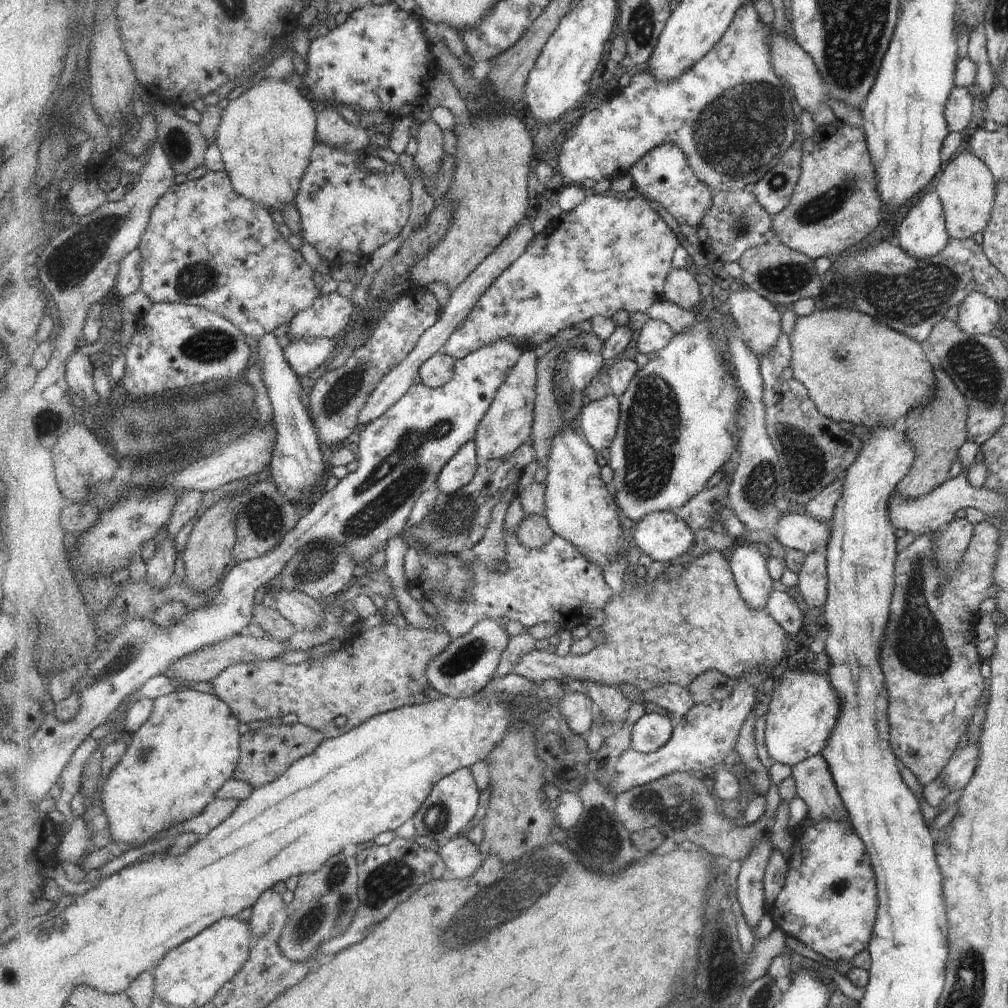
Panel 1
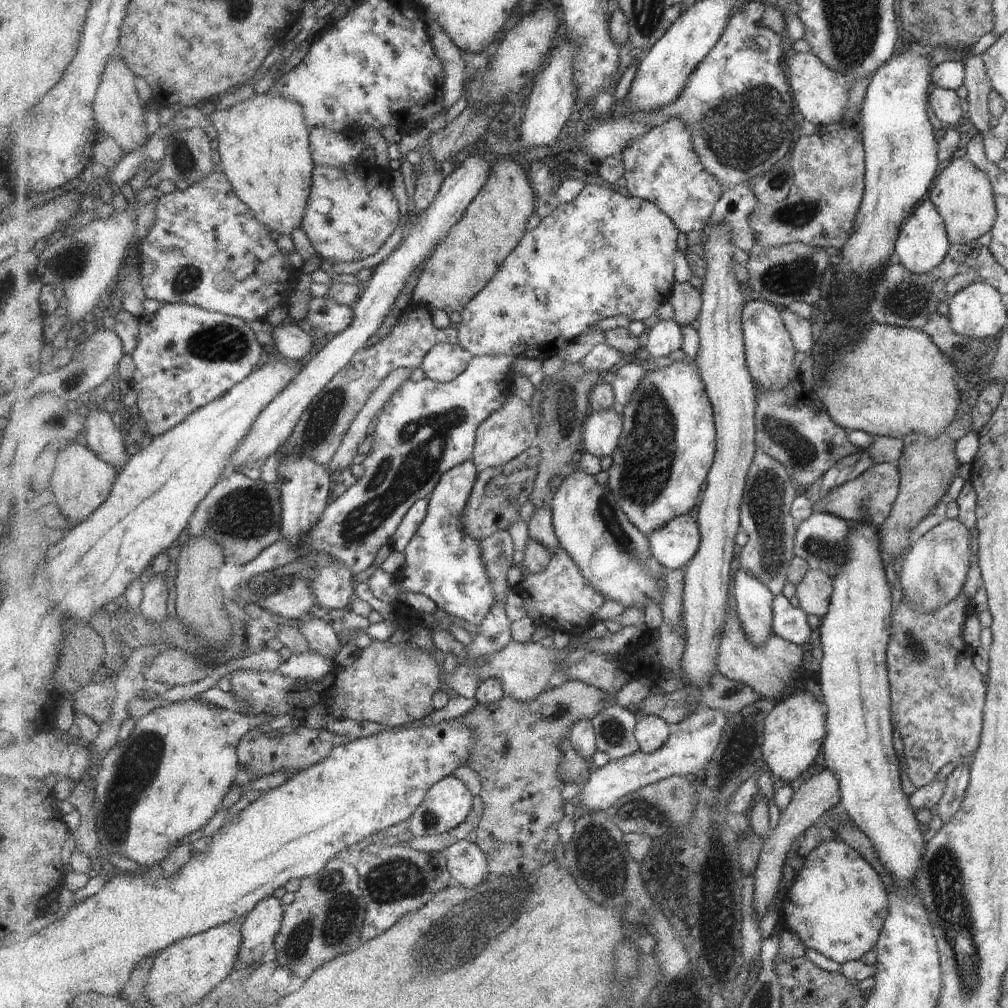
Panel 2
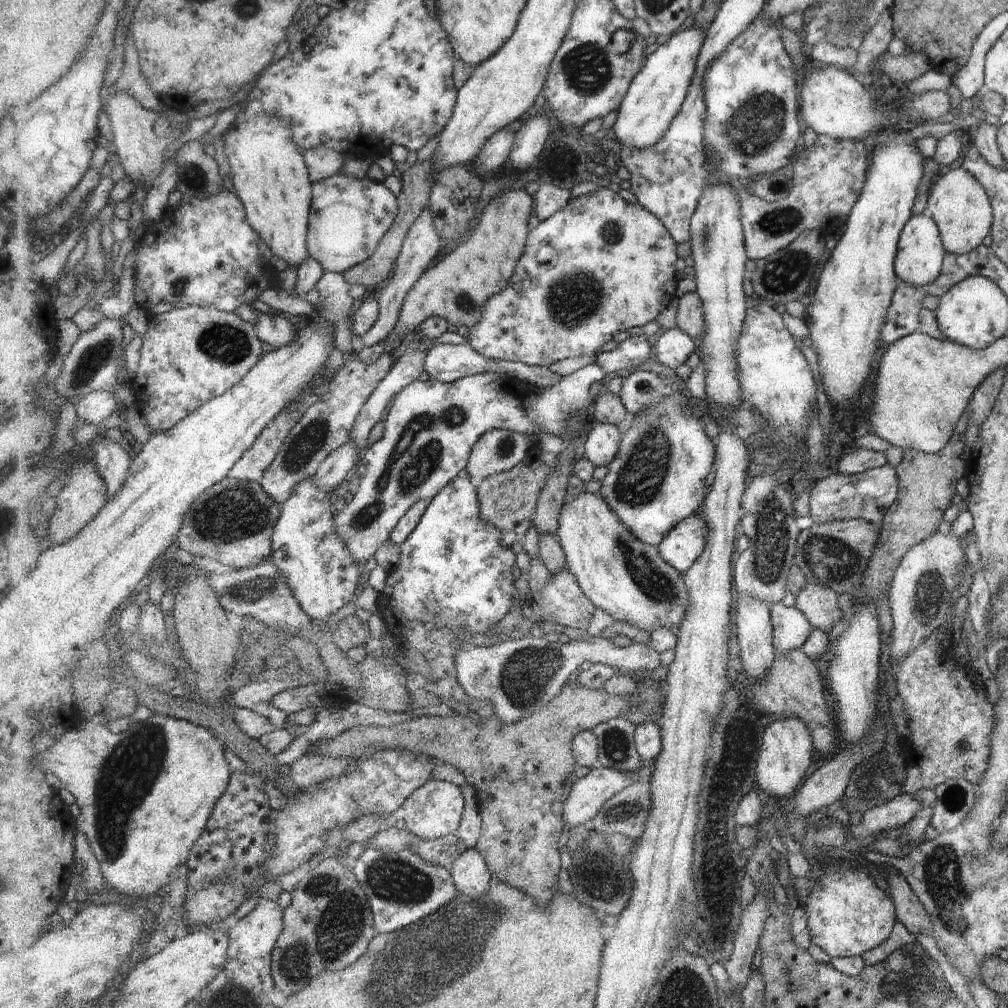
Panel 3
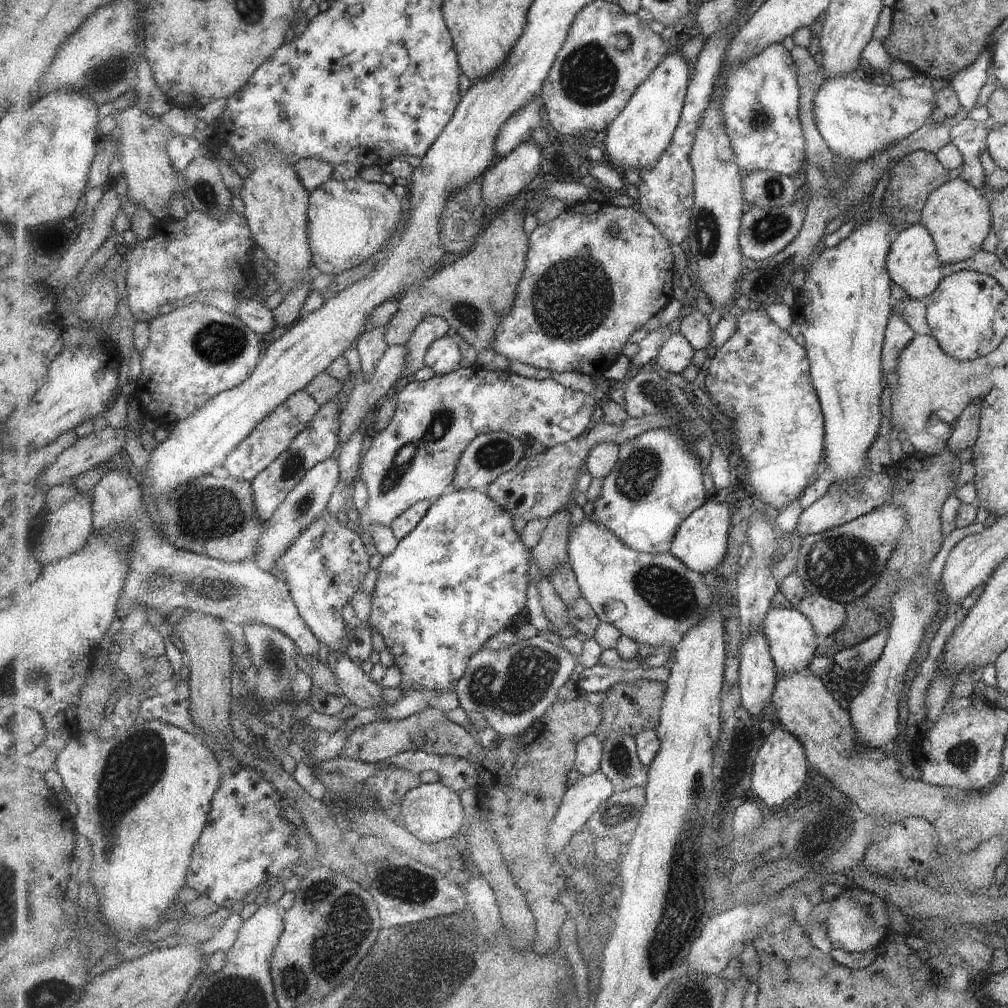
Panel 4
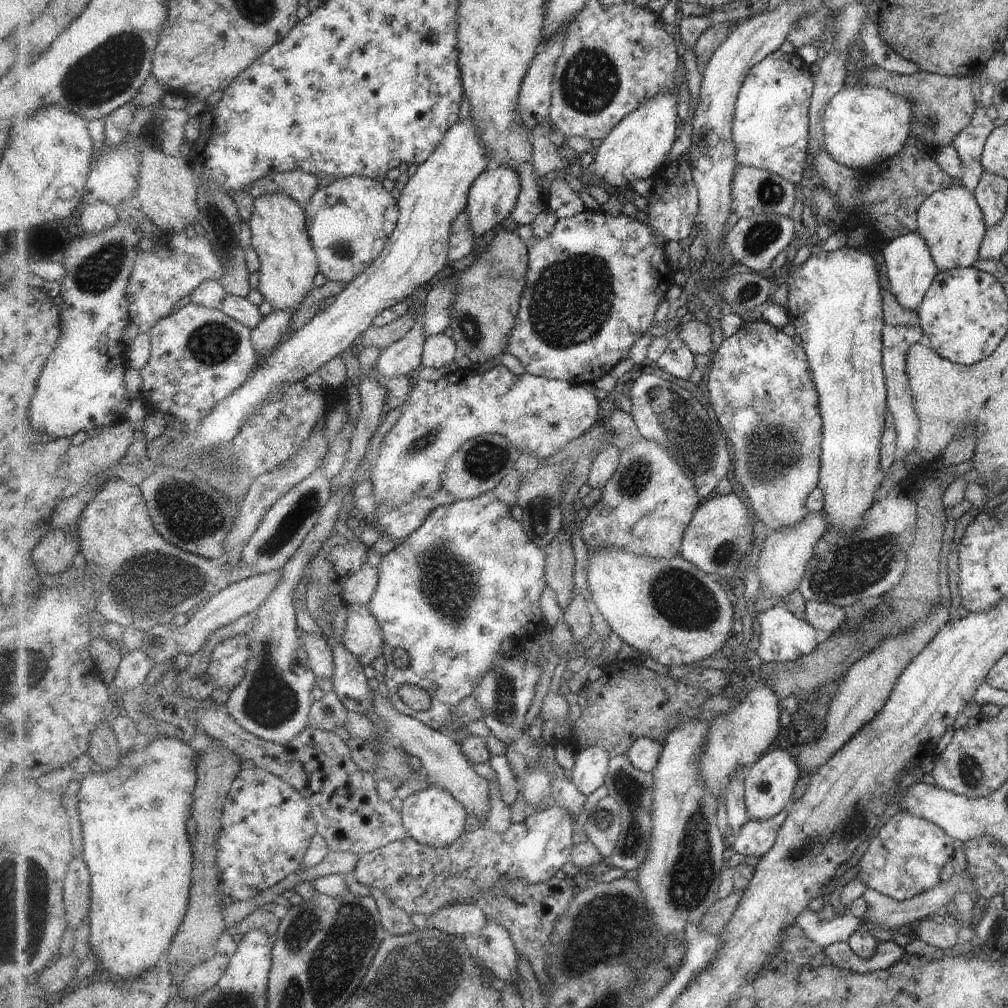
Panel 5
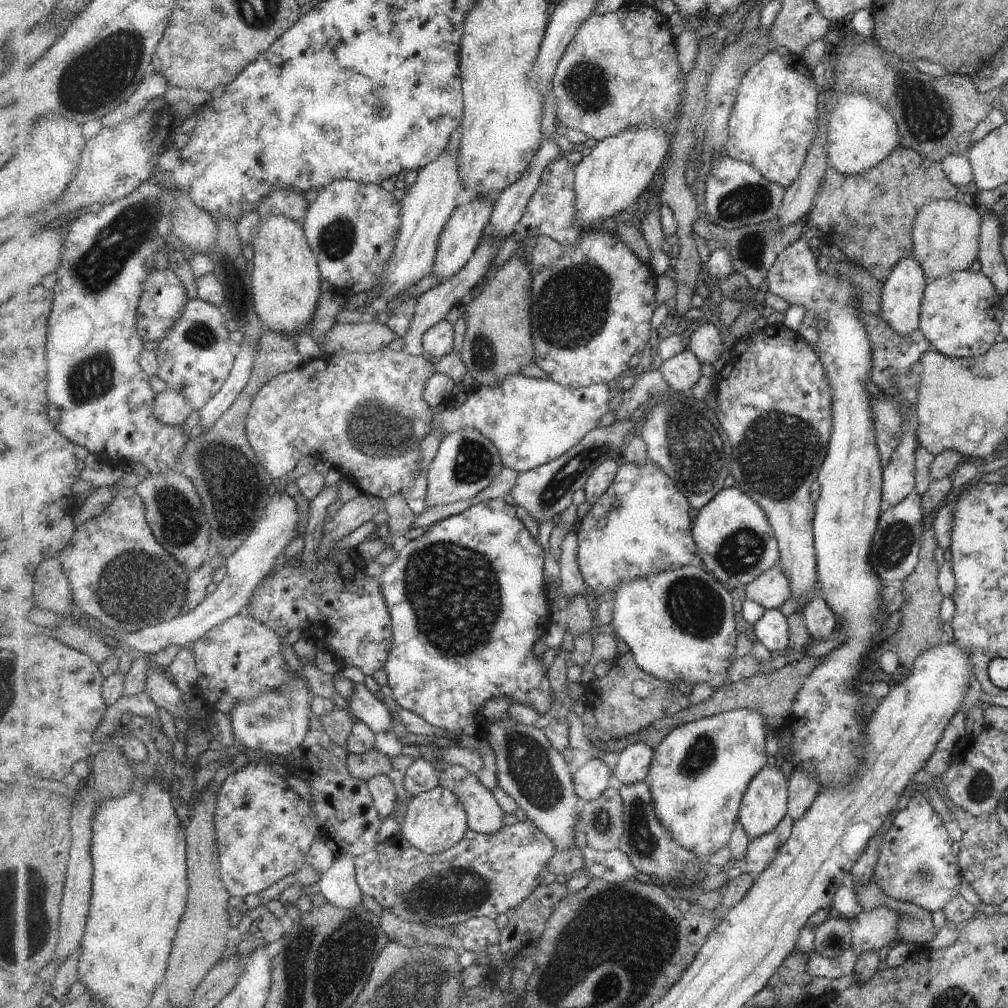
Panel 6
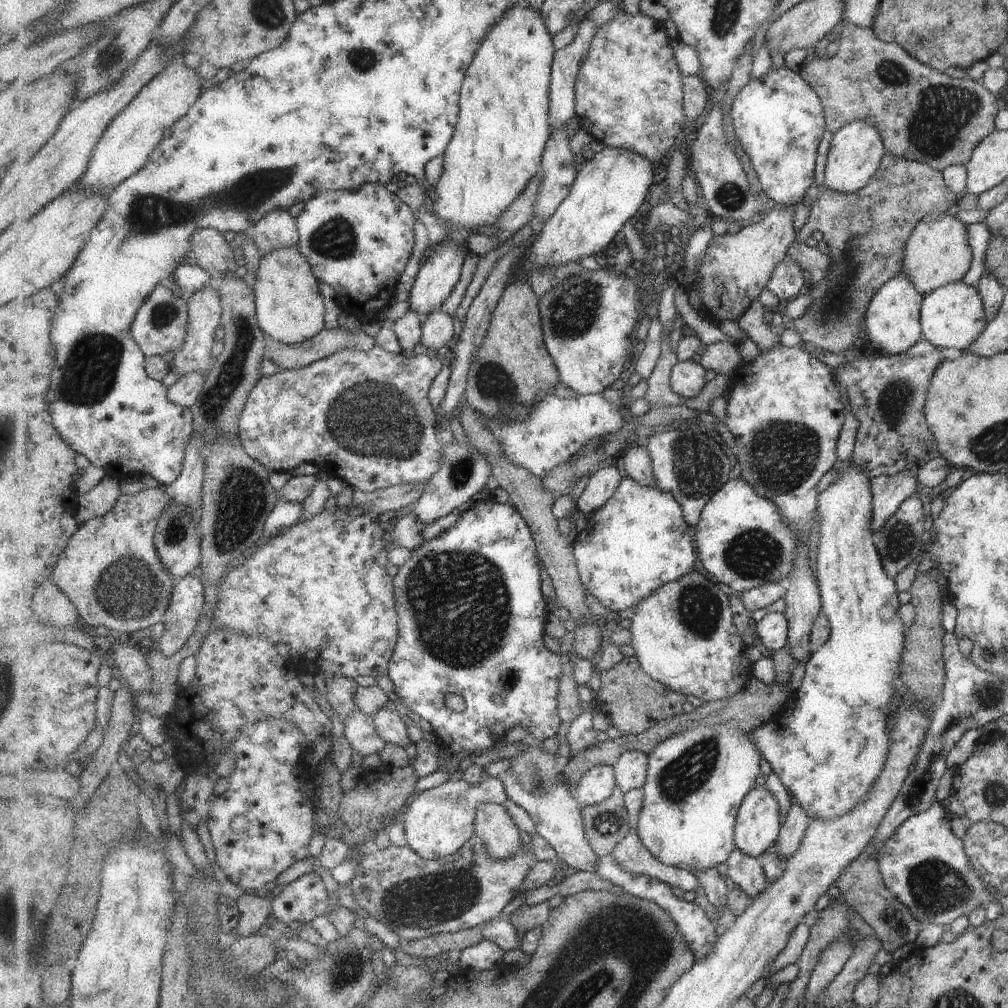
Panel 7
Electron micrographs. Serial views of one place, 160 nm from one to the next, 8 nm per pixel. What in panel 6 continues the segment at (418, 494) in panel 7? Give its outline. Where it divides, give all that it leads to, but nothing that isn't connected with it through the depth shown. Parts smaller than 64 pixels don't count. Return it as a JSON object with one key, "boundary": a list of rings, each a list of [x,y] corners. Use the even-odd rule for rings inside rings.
{"boundary":[[[361,493],[357,498],[343,504],[343,506],[324,524],[323,532],[329,531],[335,536],[351,534],[373,516],[385,510],[383,498]]]}

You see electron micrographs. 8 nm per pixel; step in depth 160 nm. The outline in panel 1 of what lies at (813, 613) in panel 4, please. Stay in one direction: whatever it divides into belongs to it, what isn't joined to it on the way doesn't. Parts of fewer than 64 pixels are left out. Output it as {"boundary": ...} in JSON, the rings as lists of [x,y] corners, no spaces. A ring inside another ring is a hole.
{"boundary":[[[824,552],[807,554],[800,570],[798,590],[809,608],[823,606],[826,599],[826,560]]]}

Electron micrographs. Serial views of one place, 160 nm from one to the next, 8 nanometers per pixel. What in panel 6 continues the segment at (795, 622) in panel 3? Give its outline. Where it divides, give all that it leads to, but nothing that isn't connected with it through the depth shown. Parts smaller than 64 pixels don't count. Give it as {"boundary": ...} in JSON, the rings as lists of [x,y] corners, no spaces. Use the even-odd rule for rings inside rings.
{"boundary":[[[767,609],[765,616],[753,627],[758,641],[770,652],[789,648],[791,644],[790,622],[781,610]]]}

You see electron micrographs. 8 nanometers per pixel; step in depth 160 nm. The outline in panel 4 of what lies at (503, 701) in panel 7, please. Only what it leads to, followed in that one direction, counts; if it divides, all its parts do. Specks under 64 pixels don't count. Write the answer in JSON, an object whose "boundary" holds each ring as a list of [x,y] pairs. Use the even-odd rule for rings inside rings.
{"boundary":[[[455,489],[451,494],[441,496],[439,500],[432,504],[423,521],[411,532],[410,536],[405,536],[400,541],[399,547],[393,554],[384,558],[377,571],[376,587],[371,596],[373,611],[369,626],[373,626],[383,636],[386,647],[394,657],[395,665],[400,669],[403,675],[403,682],[412,682],[411,684],[419,689],[441,690],[449,692],[456,691],[458,683],[466,676],[469,660],[483,649],[483,646],[491,640],[491,636],[499,634],[504,630],[509,630],[513,616],[521,614],[523,608],[527,607],[527,590],[531,578],[528,577],[531,570],[531,551],[522,542],[522,536],[513,530],[513,517],[509,512],[496,504],[487,494],[480,490],[462,490]]]}

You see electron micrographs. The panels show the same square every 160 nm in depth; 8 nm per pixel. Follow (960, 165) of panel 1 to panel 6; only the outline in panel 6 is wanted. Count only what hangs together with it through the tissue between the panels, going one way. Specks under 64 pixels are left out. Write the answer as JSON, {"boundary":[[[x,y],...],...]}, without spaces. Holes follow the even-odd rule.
{"boundary":[[[969,199],[962,203],[933,200],[919,208],[912,223],[911,239],[912,254],[927,281],[947,276],[949,272],[968,270],[976,264],[979,215]]]}

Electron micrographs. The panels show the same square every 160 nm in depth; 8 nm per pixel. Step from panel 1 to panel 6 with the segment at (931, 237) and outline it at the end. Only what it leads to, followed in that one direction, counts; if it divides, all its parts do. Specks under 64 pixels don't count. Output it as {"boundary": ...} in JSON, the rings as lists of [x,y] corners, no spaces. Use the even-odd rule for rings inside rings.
{"boundary":[[[909,254],[907,258],[901,258],[893,270],[887,274],[885,282],[882,283],[881,296],[879,302],[879,318],[883,320],[897,336],[907,336],[918,328],[919,304],[921,304],[921,294],[927,280],[923,275],[921,266],[917,264],[915,256]]]}

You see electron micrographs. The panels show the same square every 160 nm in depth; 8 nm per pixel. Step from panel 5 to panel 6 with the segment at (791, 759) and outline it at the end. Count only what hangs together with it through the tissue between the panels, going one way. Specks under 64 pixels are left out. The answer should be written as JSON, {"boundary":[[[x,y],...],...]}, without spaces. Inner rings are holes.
{"boundary":[[[769,764],[751,780],[738,819],[750,840],[773,832],[787,816],[789,781],[777,766]]]}

